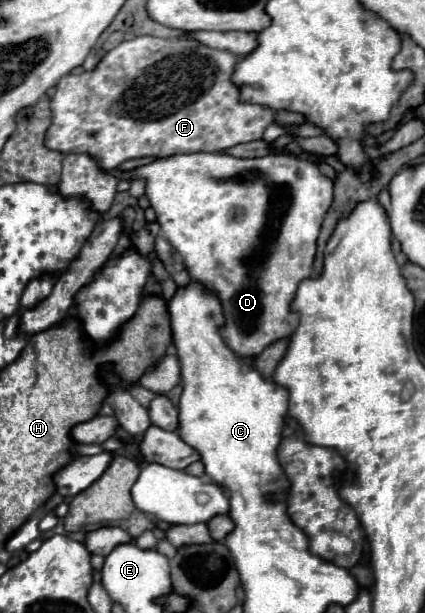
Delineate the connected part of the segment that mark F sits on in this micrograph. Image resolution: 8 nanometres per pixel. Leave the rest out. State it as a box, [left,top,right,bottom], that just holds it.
[45,31,305,171]

